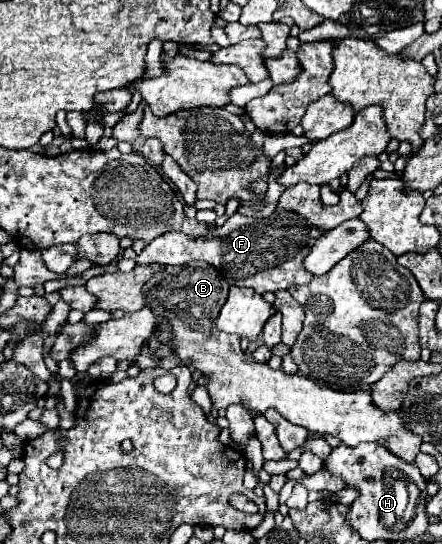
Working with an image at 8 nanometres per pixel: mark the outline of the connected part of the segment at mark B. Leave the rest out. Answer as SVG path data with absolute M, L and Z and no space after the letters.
M205 262L165 266L165 272L155 274L145 284L147 306L151 306L157 316L165 316L173 326L175 338L169 344L175 346L177 358L181 358L183 362L191 360L195 370L201 370L203 376L211 376L207 392L211 394L211 402L217 410L227 408L229 404L243 404L245 408L259 414L269 408L275 408L289 422L303 426L309 432L333 434L351 448L359 446L361 442L385 440L385 448L391 450L391 454L395 454L397 458L401 458L403 462L415 460L423 440L411 434L411 430L407 430L407 422L403 422L399 410L379 410L373 404L369 390L331 390L313 382L311 378L271 370L267 364L255 362L239 348L239 336L219 332L215 322L227 300L227 292L229 284L223 274Z

